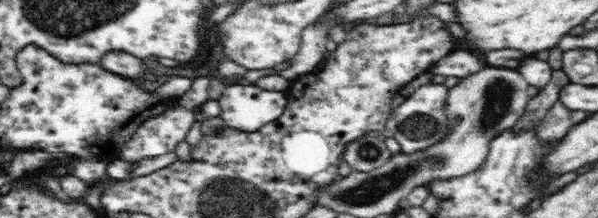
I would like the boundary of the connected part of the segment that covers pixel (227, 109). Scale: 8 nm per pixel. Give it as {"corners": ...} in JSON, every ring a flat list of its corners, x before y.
{"corners":[[227,83,218,101,221,106,219,116,225,120,226,126,252,132,275,121,284,112,287,95,257,85]]}

